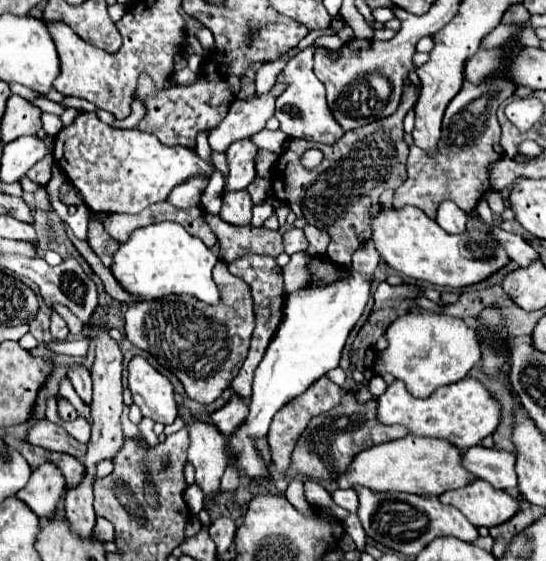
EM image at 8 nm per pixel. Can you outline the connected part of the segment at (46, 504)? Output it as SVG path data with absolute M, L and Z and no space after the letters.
M42 465L42 469L36 469L24 489L18 491L18 499L22 499L26 505L30 501L32 511L40 517L52 517L56 513L58 503L62 501L62 495L66 491L66 483L62 473L54 469L54 465Z

